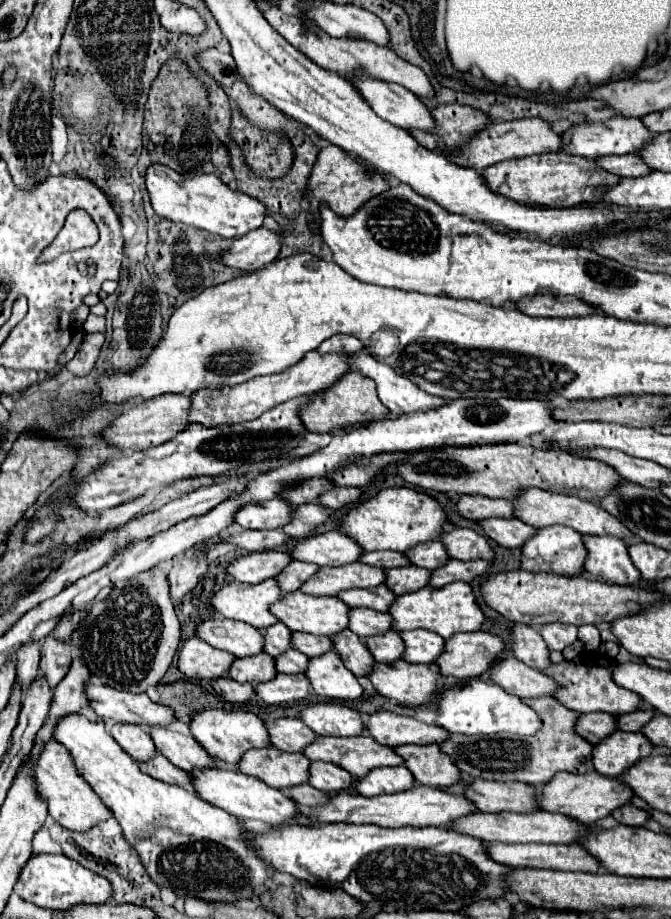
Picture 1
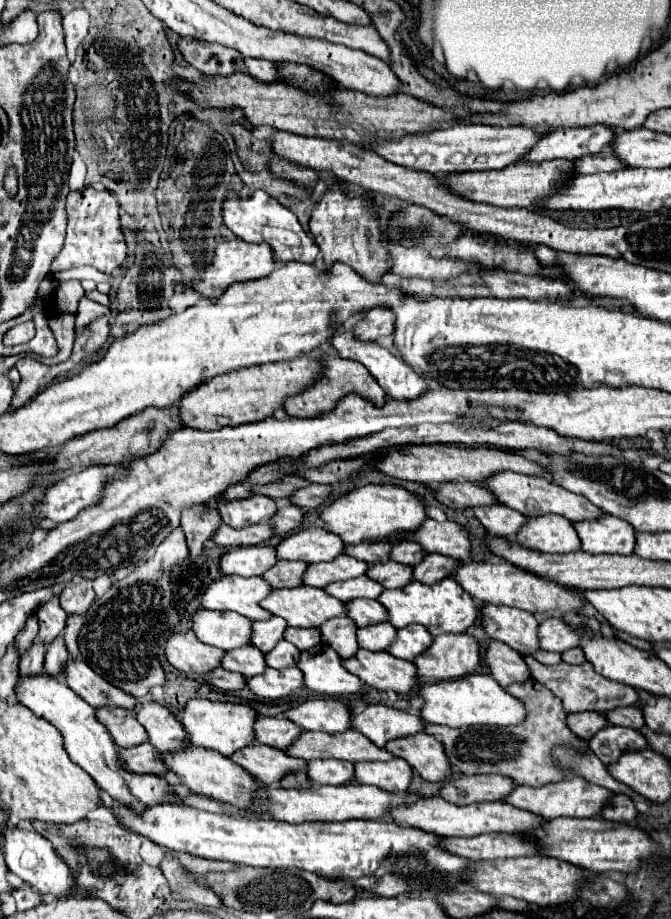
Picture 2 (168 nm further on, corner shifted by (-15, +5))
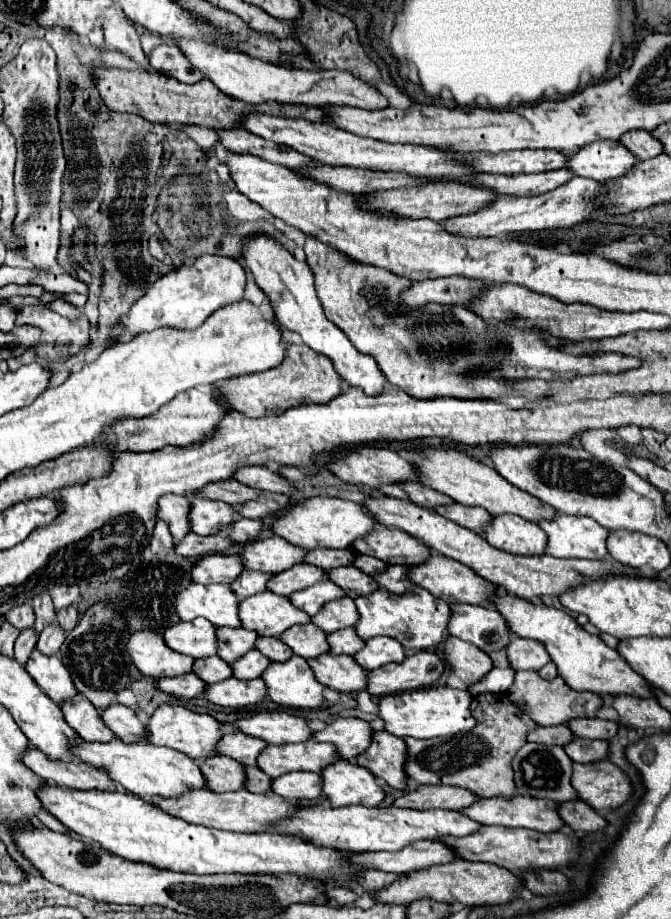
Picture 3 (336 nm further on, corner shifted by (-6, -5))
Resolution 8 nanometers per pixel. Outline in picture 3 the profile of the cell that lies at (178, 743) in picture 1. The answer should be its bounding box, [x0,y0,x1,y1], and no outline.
[102,704,146,742]

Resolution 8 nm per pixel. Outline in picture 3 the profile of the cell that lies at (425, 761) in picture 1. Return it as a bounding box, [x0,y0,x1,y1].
[356,730,406,790]

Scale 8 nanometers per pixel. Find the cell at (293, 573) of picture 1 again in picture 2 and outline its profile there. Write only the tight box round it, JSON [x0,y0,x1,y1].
[263,560,307,588]

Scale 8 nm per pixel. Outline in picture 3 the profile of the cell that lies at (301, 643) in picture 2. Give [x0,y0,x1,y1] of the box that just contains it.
[254,638,292,662]

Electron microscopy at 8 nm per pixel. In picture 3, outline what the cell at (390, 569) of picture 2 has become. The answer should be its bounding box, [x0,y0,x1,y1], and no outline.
[326,566,378,598]

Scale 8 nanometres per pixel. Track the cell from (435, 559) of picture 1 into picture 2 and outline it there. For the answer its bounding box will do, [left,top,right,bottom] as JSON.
[391,542,429,566]

